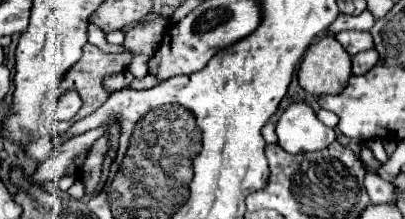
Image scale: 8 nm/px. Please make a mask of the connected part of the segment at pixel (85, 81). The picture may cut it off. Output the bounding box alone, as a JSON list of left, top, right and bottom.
[46,43,130,135]

